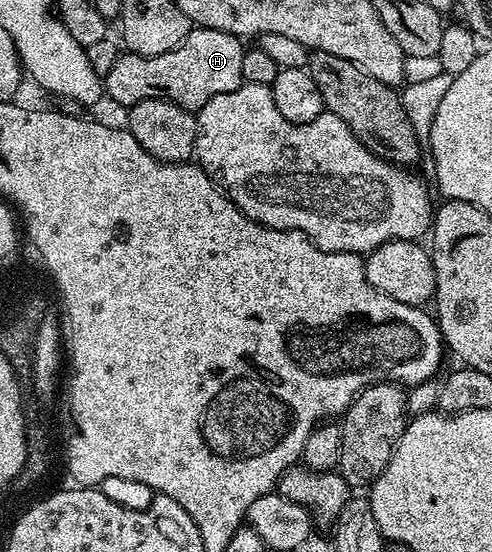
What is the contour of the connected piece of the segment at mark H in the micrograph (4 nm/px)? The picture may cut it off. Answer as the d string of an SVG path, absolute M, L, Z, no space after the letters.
M193 28L189 34L171 52L163 52L163 56L139 56L138 54L122 53L111 67L111 72L103 78L104 93L110 98L113 97L122 108L134 106L139 100L148 98L166 98L179 108L201 110L211 96L231 92L235 88L242 86L243 76L243 56L246 47L242 39L235 34L219 32L215 28Z

